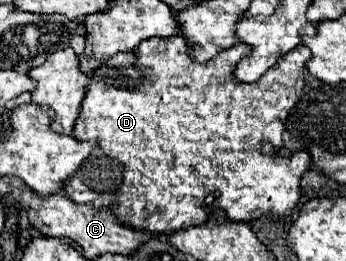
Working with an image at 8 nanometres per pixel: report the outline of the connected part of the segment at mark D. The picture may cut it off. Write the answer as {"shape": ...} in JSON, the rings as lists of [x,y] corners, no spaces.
{"shape":[[[181,35],[167,37],[167,39],[153,37],[153,39],[147,39],[147,41],[141,41],[133,51],[125,51],[125,53],[113,55],[113,59],[107,59],[105,65],[101,65],[97,71],[91,73],[89,91],[85,93],[85,103],[81,103],[81,115],[77,117],[77,123],[73,127],[73,137],[81,139],[81,141],[95,139],[97,141],[97,149],[93,149],[89,159],[85,159],[85,163],[79,167],[79,175],[73,175],[73,179],[69,183],[65,183],[65,187],[63,187],[65,195],[71,201],[77,201],[77,203],[89,203],[91,201],[91,203],[95,203],[97,209],[101,205],[109,207],[113,211],[115,219],[119,219],[119,223],[125,225],[125,227],[139,229],[139,231],[151,231],[151,233],[165,233],[165,235],[171,235],[173,231],[205,223],[207,221],[207,213],[201,209],[201,205],[203,205],[203,199],[209,193],[215,193],[215,191],[219,193],[217,207],[225,211],[225,217],[229,221],[251,221],[251,219],[257,219],[261,215],[289,215],[293,211],[293,207],[297,205],[297,201],[299,201],[299,179],[309,169],[309,155],[305,151],[297,151],[293,157],[279,157],[273,151],[273,143],[281,145],[281,135],[283,135],[283,129],[285,129],[287,113],[293,109],[293,105],[303,95],[303,87],[305,87],[303,73],[305,73],[305,63],[309,59],[309,49],[305,45],[295,47],[293,51],[283,55],[255,83],[241,83],[241,81],[233,79],[233,67],[235,69],[239,59],[249,53],[249,47],[245,43],[237,43],[231,49],[221,51],[215,59],[207,63],[193,61],[187,51],[189,51],[187,41]]]}

